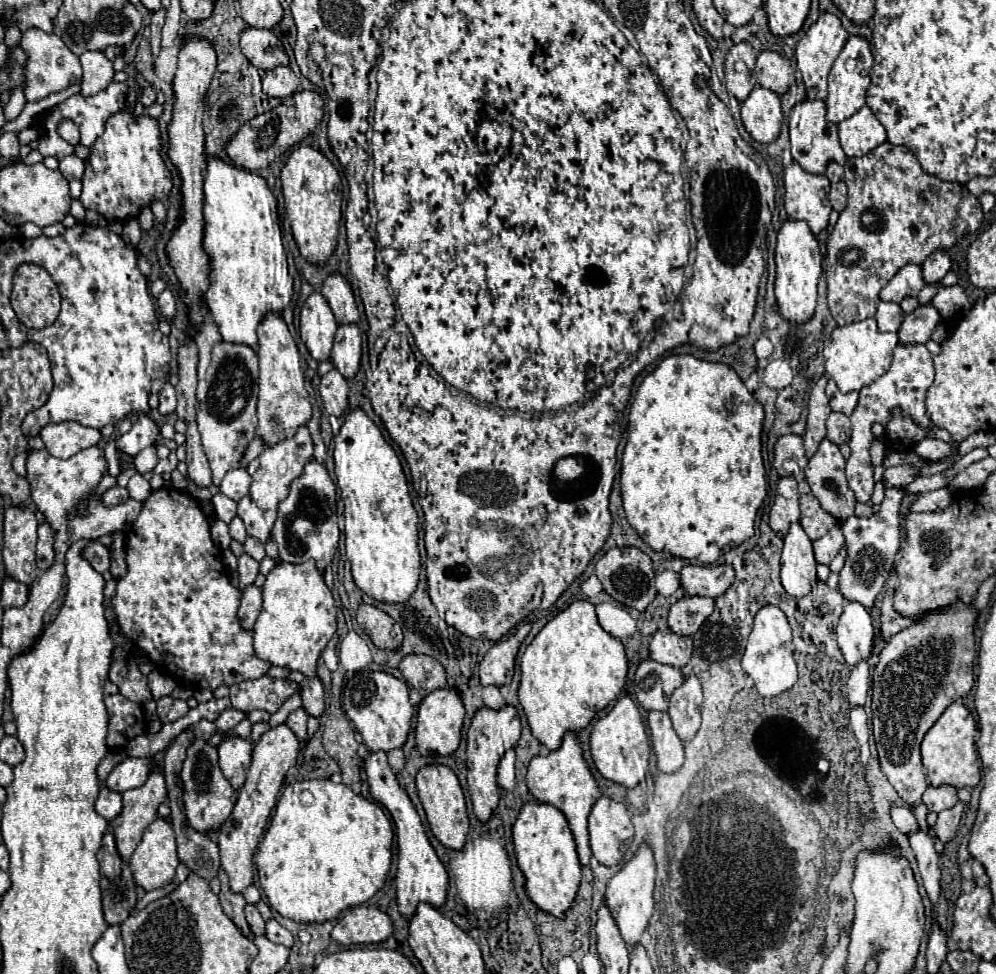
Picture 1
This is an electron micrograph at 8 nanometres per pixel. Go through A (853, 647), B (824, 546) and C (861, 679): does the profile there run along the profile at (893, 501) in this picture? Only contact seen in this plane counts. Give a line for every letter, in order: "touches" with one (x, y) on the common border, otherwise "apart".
A: touches (859, 602)
B: touches (842, 533)
C: apart

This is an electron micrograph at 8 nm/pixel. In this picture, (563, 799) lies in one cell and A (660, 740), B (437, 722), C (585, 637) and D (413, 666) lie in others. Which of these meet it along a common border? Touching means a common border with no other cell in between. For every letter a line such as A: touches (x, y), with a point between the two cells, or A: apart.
A: apart
B: apart
C: touches (562, 738)
D: apart

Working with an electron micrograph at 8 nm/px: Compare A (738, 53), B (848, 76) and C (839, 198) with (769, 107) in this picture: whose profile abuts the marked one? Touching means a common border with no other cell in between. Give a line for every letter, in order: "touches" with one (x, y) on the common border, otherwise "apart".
A: touches (749, 93)
B: apart
C: apart

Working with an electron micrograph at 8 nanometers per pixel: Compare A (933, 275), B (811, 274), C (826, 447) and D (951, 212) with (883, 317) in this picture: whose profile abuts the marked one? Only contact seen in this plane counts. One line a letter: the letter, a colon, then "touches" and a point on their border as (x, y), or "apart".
A: apart
B: apart
C: apart
D: touches (875, 308)

